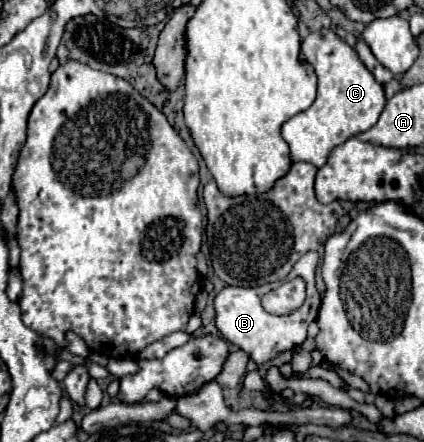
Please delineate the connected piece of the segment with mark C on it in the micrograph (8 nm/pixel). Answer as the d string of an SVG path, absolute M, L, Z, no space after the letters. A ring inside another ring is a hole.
M330 28L310 32L302 40L302 58L316 70L318 96L308 110L296 114L282 126L282 138L288 142L294 162L310 162L320 168L334 146L370 130L378 122L388 98L384 86L372 78L372 72L360 62L356 50Z

